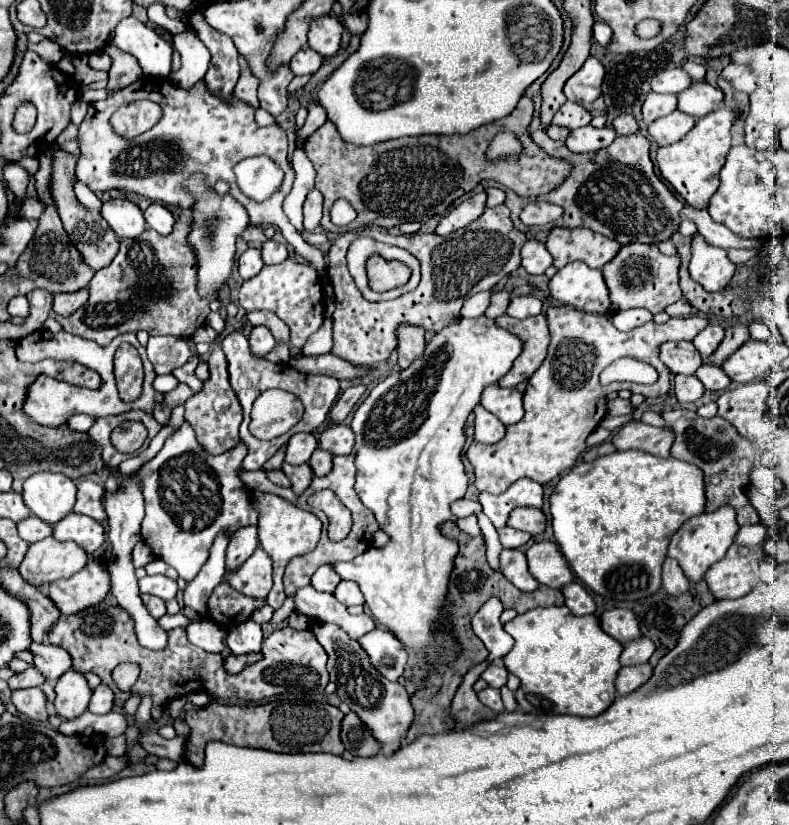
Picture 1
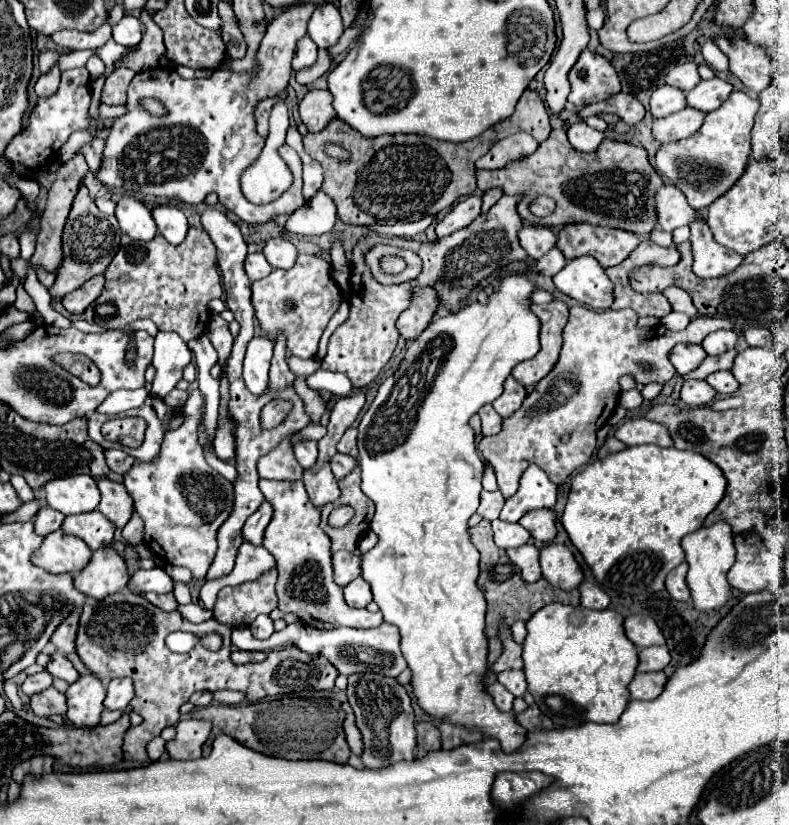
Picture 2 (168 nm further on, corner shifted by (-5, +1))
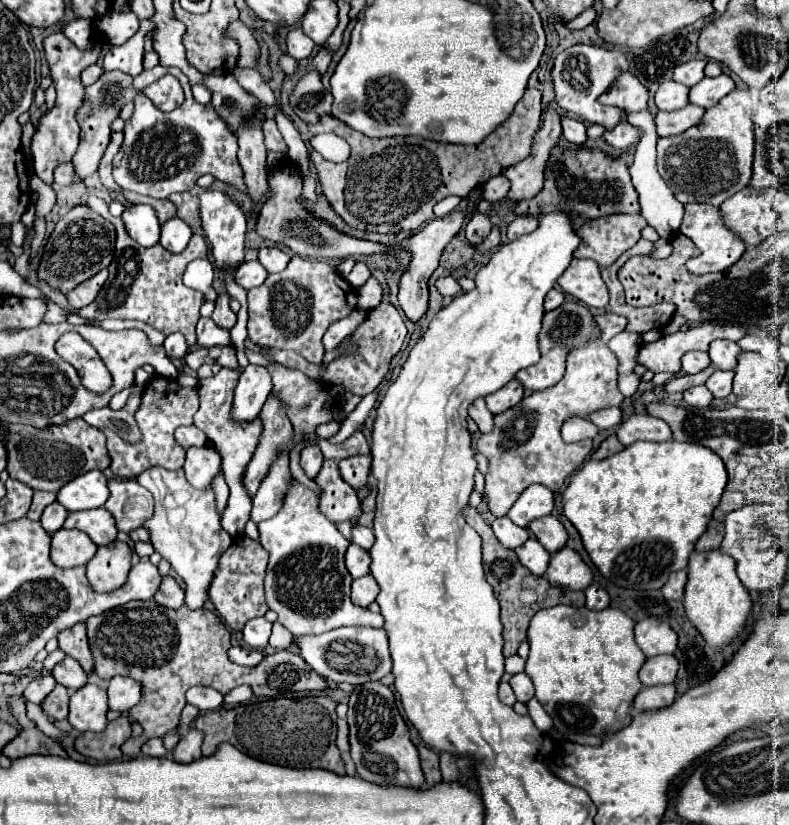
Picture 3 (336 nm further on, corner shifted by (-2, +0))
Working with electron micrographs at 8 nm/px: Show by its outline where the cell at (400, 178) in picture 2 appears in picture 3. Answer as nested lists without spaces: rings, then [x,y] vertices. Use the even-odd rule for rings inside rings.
[[[526,89],[514,107],[514,113],[480,145],[448,145],[422,137],[368,139],[336,117],[322,115],[320,121],[308,125],[308,129],[312,133],[334,133],[346,139],[350,157],[344,163],[330,163],[314,153],[312,163],[318,171],[324,195],[346,223],[374,233],[416,231],[422,223],[434,219],[432,209],[438,201],[448,195],[468,197],[472,189],[530,155],[530,145],[542,119],[540,99],[542,95],[538,89]]]

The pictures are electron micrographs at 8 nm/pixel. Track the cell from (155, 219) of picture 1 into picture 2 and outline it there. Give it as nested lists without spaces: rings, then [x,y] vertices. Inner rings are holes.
[[[155,206],[153,208],[153,220],[157,224],[159,234],[163,234],[171,244],[181,244],[187,234],[187,218],[185,214],[175,206]]]

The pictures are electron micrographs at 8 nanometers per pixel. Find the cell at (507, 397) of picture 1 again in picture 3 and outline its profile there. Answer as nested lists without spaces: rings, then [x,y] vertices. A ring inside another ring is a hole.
[[[514,379],[514,381],[506,383],[502,389],[498,389],[496,393],[486,395],[486,405],[494,415],[498,415],[498,413],[514,407],[522,397],[524,397],[524,387],[518,379]]]

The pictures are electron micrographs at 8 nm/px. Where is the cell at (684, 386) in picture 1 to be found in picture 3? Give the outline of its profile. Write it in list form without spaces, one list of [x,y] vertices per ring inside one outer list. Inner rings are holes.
[[[702,385],[702,387],[690,387],[688,391],[684,391],[684,401],[688,403],[688,405],[692,405],[692,407],[710,407],[710,403],[712,403],[712,393],[706,389],[706,385]]]

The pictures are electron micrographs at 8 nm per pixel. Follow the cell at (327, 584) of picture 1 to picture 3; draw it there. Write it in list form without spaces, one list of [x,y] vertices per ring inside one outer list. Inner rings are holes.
[[[354,543],[348,547],[348,551],[346,551],[346,567],[348,567],[348,571],[350,571],[350,575],[354,579],[368,575],[370,573],[370,563],[372,563],[372,559],[370,559],[370,553],[366,549],[362,549],[362,547],[354,545]]]

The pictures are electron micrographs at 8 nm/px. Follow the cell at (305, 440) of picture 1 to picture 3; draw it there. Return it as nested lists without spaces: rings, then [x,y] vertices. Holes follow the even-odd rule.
[[[304,447],[300,453],[300,467],[304,469],[304,473],[310,479],[314,479],[320,473],[322,461],[324,461],[324,457],[322,457],[320,447]]]

